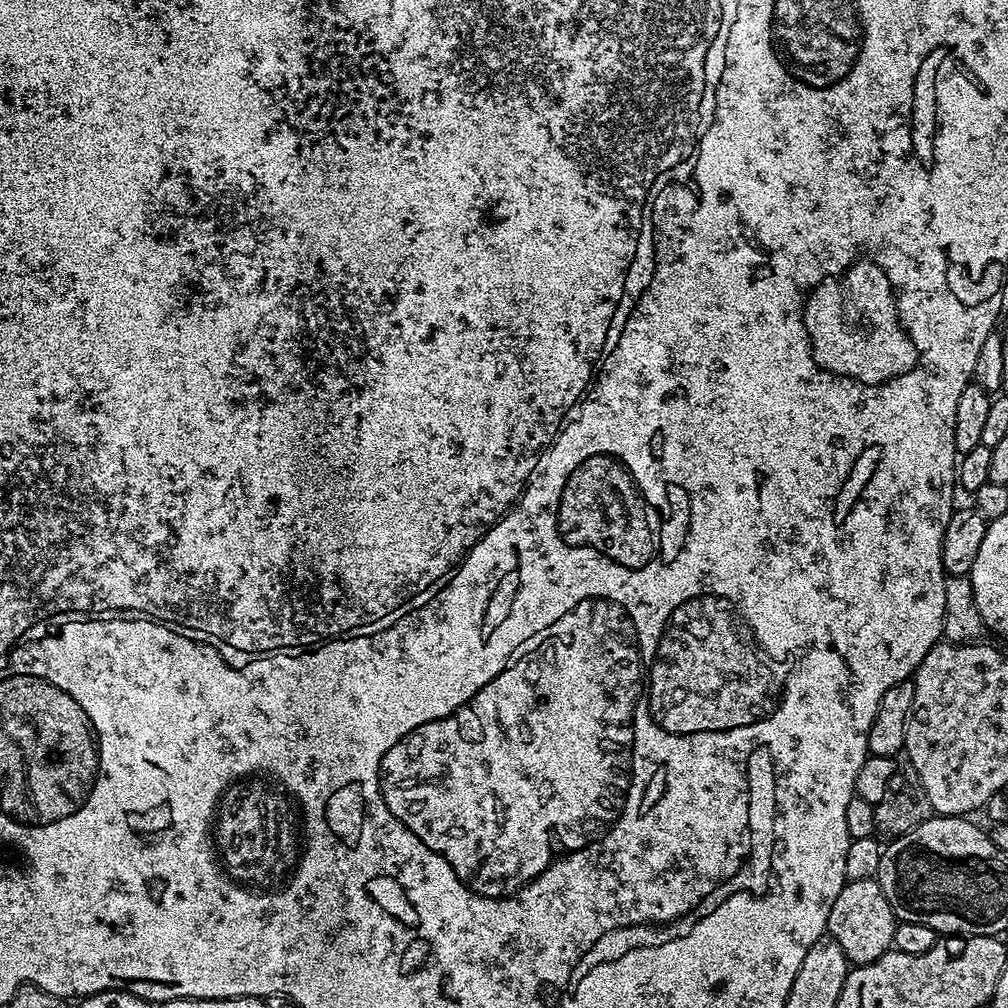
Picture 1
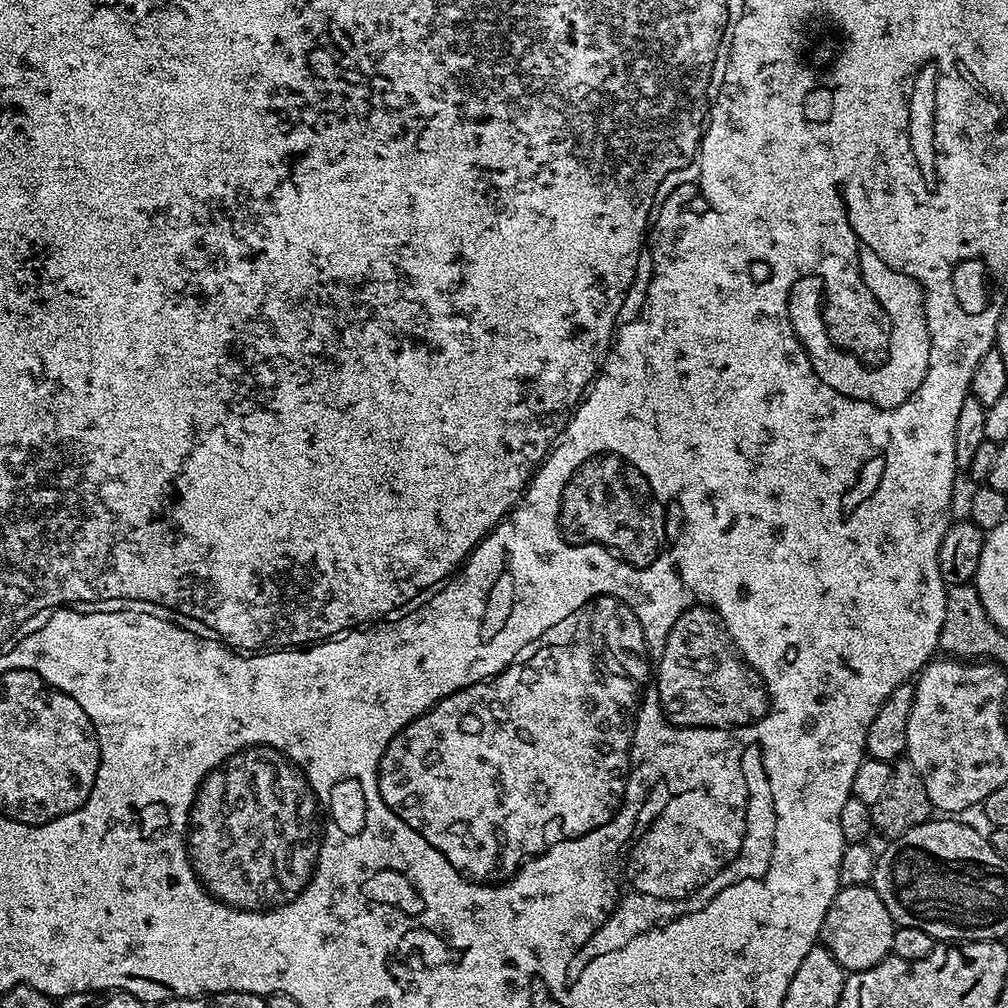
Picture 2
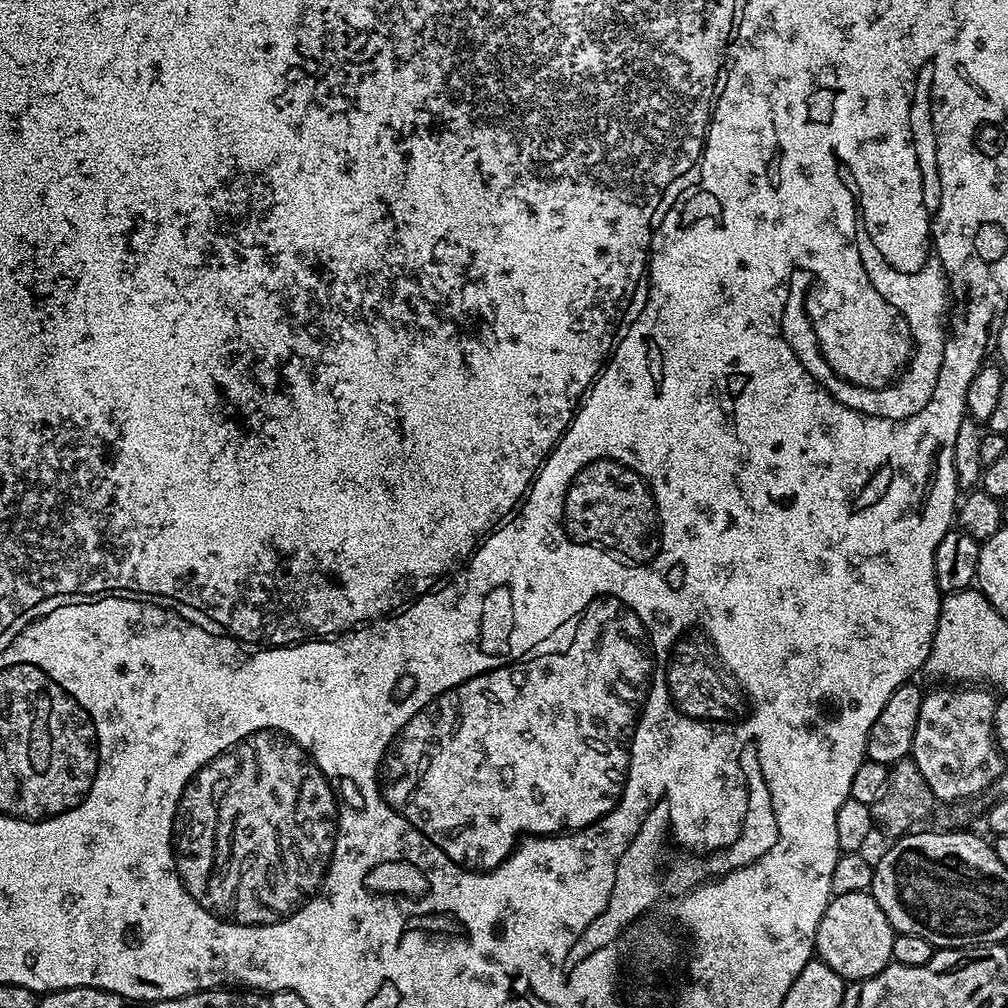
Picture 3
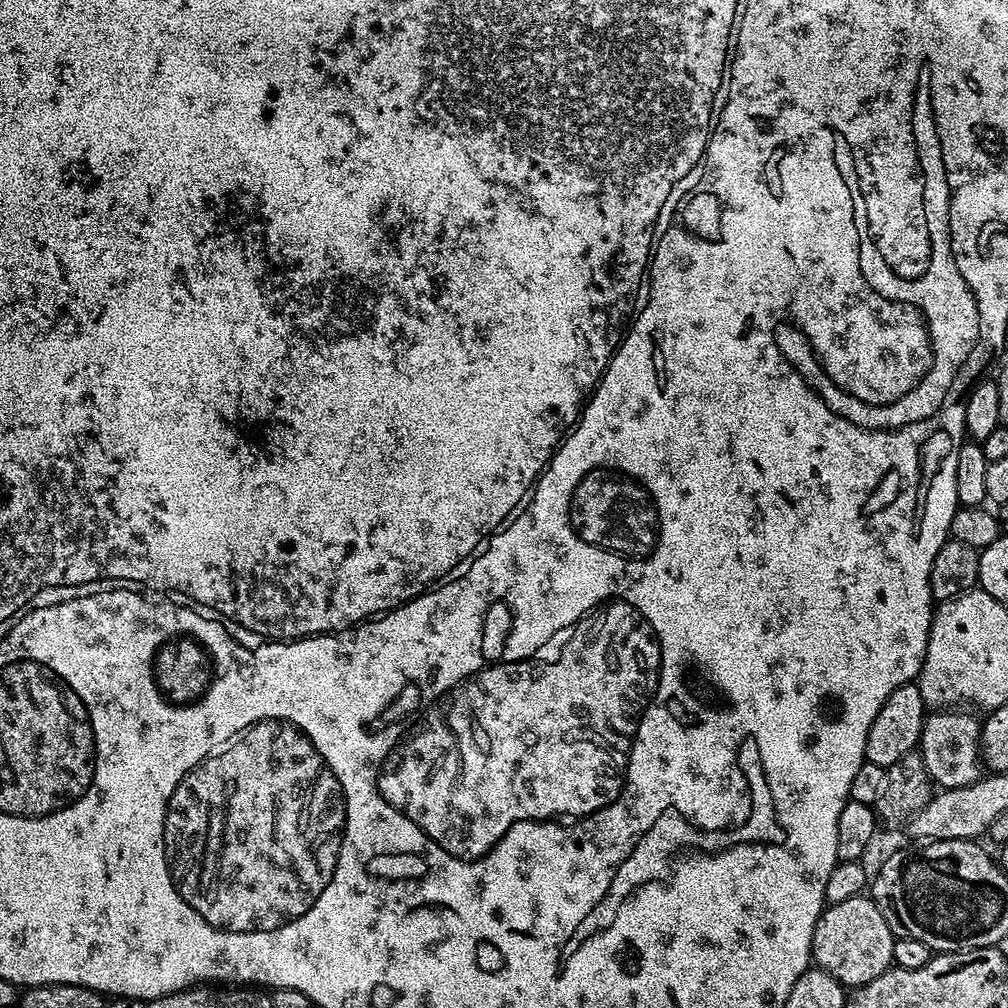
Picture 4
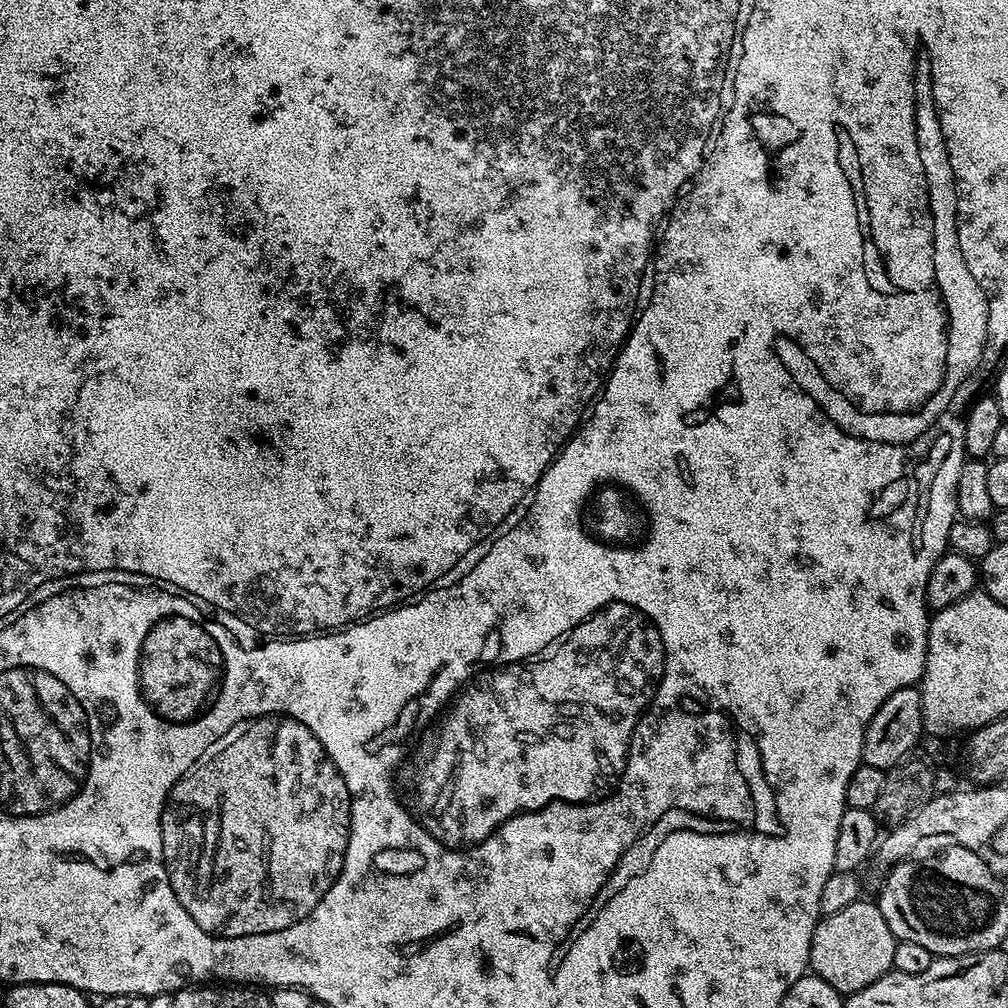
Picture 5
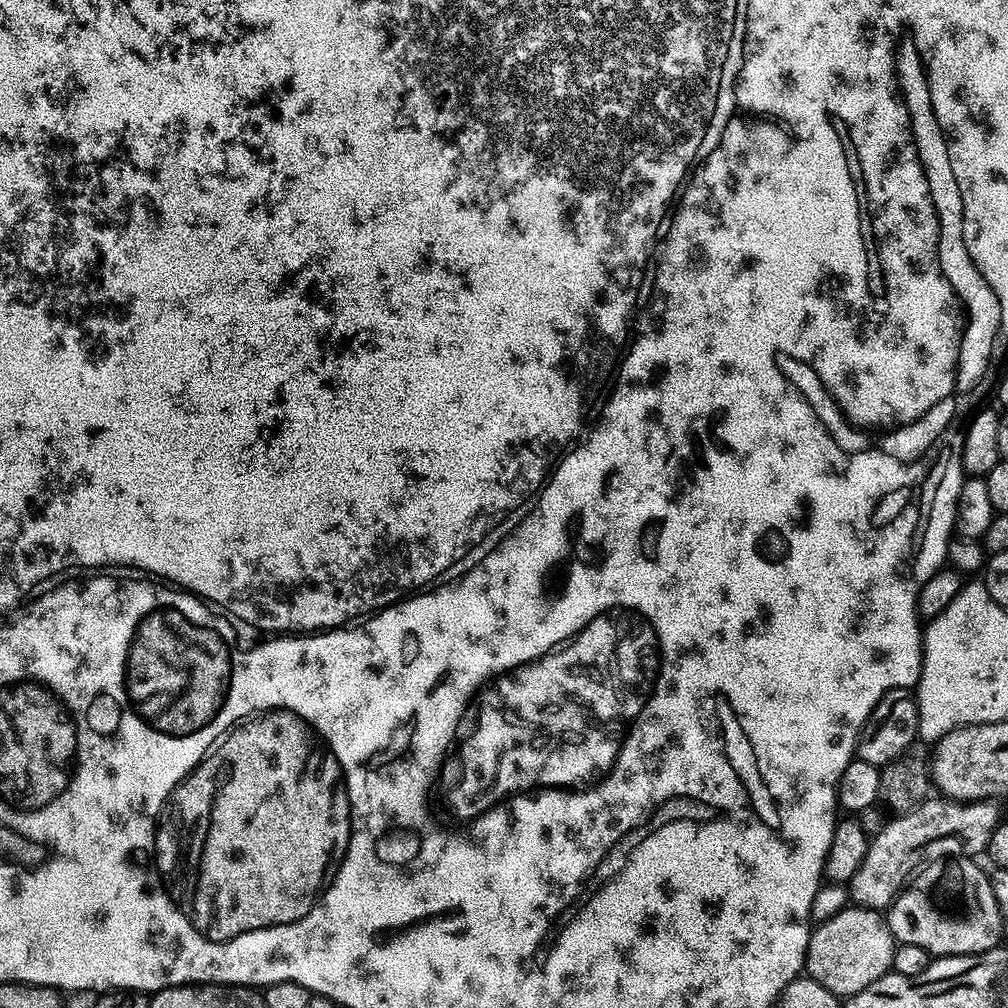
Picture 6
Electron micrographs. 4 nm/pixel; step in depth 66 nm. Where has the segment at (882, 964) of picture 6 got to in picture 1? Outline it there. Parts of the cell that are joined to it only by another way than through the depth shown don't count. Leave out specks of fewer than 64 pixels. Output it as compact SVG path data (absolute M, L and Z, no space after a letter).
M876 879L849 880L838 898L834 898L834 906L830 906L826 932L842 946L842 954L846 954L849 965L859 966L874 962L890 951L897 923L890 902L886 902L886 894L882 894L882 886Z

